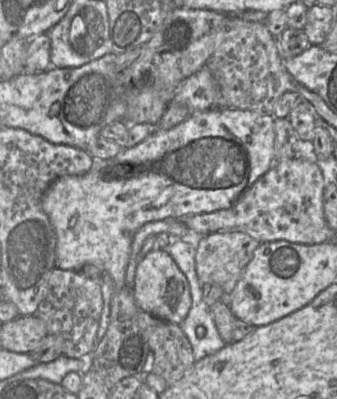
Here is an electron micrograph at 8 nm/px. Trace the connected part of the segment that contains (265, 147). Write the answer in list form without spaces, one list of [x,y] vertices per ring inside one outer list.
[[[212,109],[191,112],[185,121],[172,129],[156,129],[142,142],[124,148],[113,158],[93,157],[92,167],[87,173],[57,179],[43,196],[43,210],[57,236],[56,268],[80,271],[84,265],[93,264],[112,277],[115,291],[120,290],[126,286],[125,275],[133,237],[143,225],[230,208],[273,166],[276,160],[275,137],[272,114]]]

